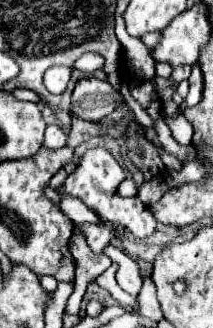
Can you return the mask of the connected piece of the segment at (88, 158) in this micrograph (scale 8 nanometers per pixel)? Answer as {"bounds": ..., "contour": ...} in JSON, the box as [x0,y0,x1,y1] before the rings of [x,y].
{"bounds":[57,146,157,238],"contour":[[[101,146],[89,148],[81,158],[79,164],[75,166],[75,170],[67,176],[67,180],[63,182],[63,186],[57,190],[59,194],[67,194],[73,198],[79,198],[89,210],[93,210],[103,222],[115,222],[121,224],[123,228],[131,230],[133,236],[137,238],[147,238],[151,234],[155,234],[155,226],[157,220],[151,214],[149,206],[143,204],[139,198],[123,198],[117,194],[117,186],[125,180],[125,170],[123,166],[115,160],[115,156]]]}

